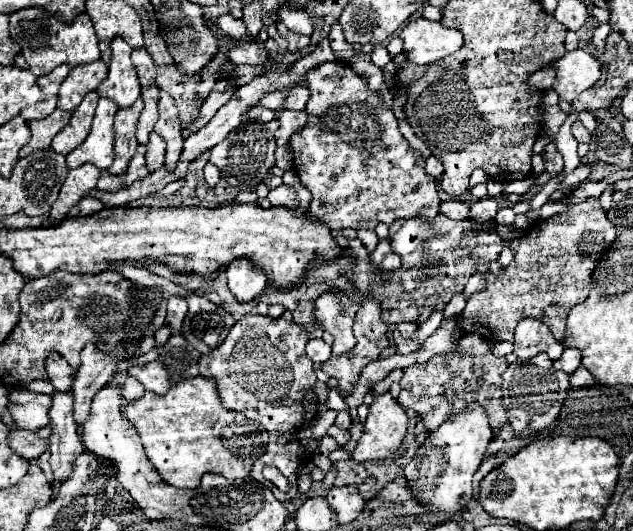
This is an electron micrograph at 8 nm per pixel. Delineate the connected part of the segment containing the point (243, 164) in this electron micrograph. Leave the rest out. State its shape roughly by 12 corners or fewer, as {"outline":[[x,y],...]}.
{"outline":[[242,123],[212,147],[232,187],[256,189],[274,167],[280,123]]}

